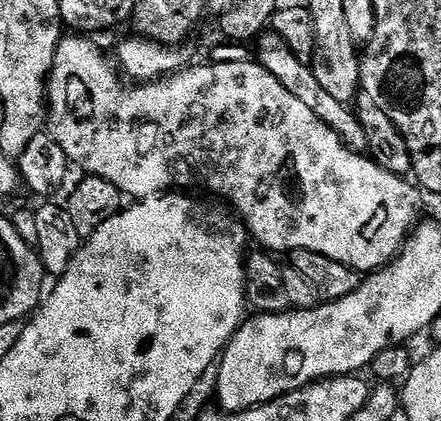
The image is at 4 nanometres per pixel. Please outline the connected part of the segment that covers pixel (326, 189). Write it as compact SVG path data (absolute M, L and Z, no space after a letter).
M85 35L62 36L61 42L57 44L53 69L49 73L47 86L47 132L55 139L55 143L59 143L59 147L63 147L70 162L76 168L78 165L82 169L80 171L82 174L107 179L107 183L115 183L115 187L122 195L126 198L133 197L129 199L156 197L176 189L181 191L206 189L207 192L217 196L214 198L231 206L232 212L244 221L248 234L252 240L254 237L261 244L258 246L262 250L272 251L277 255L282 255L281 253L289 255L294 249L306 249L315 251L319 255L327 255L327 259L335 259L354 271L376 271L390 264L400 253L401 246L405 244L411 230L418 224L417 212L421 209L422 194L412 184L409 186L404 176L387 171L377 164L372 156L356 153L354 149L347 148L341 141L341 137L335 135L335 131L331 131L331 127L327 127L327 123L323 123L323 119L319 119L319 115L315 115L311 107L306 107L300 99L295 99L295 95L291 95L291 91L287 91L287 87L283 87L283 83L279 83L279 79L275 79L271 71L264 69L260 61L250 59L243 62L190 64L181 72L164 79L144 83L126 83L118 66L110 58L109 62L105 58L104 51L93 41L96 40Z

